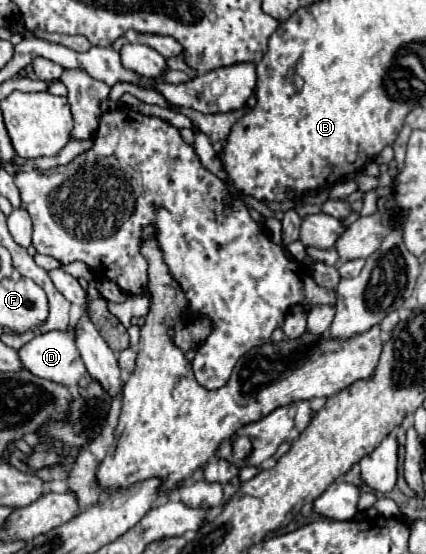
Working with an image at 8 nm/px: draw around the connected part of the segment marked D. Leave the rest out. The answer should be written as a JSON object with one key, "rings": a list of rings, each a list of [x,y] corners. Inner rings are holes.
{"rings":[[[47,332],[35,336],[19,350],[19,360],[33,376],[77,386],[85,376],[85,364],[71,332]]]}

